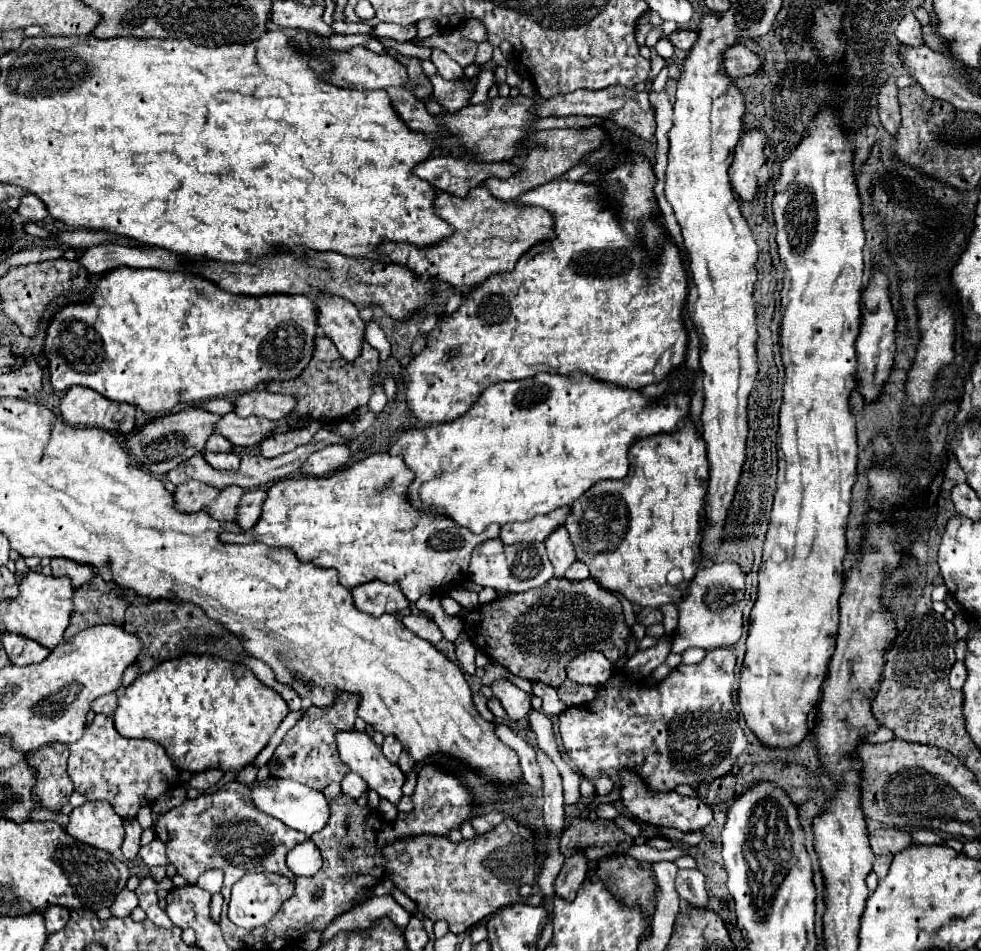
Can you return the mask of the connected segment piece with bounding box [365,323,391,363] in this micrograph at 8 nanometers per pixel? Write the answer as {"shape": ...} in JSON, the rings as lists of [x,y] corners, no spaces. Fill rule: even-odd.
{"shape":[[[365,323],[365,339],[381,353],[381,363],[383,363],[389,357],[391,345],[385,339],[385,333],[381,331],[381,327],[377,323]]]}

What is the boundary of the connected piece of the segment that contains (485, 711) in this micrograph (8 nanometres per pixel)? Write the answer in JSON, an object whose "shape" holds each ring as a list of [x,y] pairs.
{"shape":[[[476,693],[473,695],[473,702],[479,714],[488,721],[494,721],[495,717],[489,711],[487,701],[488,699],[481,693]]]}

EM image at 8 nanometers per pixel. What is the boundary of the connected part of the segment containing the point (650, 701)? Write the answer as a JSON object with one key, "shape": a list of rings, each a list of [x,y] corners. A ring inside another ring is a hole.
{"shape":[[[721,647],[709,651],[703,661],[695,665],[675,667],[671,675],[653,689],[647,689],[633,679],[625,679],[623,687],[621,683],[609,683],[607,691],[603,691],[593,703],[587,703],[587,707],[569,707],[563,711],[559,717],[559,729],[565,751],[573,765],[587,779],[595,779],[597,775],[607,773],[615,783],[615,789],[609,795],[597,796],[595,802],[588,805],[588,809],[592,811],[599,803],[611,803],[619,799],[615,771],[621,769],[635,771],[655,791],[671,791],[681,783],[695,785],[729,773],[737,761],[737,755],[747,745],[747,739],[737,723],[737,711],[733,709],[733,683],[735,651]]]}

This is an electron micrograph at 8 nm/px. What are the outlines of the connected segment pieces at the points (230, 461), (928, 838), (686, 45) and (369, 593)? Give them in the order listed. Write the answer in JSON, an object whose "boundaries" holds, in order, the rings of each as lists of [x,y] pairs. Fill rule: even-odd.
{"boundaries":[[[[207,451],[205,455],[203,455],[207,461],[209,461],[209,465],[213,465],[215,469],[237,469],[239,467],[239,463],[241,463],[241,459],[239,459],[239,455],[237,453],[233,453],[233,451],[227,451],[227,453],[213,453],[213,451]]],[[[914,830],[911,835],[913,835],[913,841],[915,841],[915,843],[925,843],[925,845],[937,845],[937,843],[943,843],[943,837],[933,830]]],[[[679,29],[669,35],[669,41],[679,49],[691,49],[697,41],[697,31],[693,29]]],[[[381,581],[365,583],[361,587],[353,587],[351,595],[359,611],[375,617],[383,613],[399,613],[409,605],[409,601],[405,599],[405,595],[401,595],[401,589],[395,583],[393,585]]]]}

